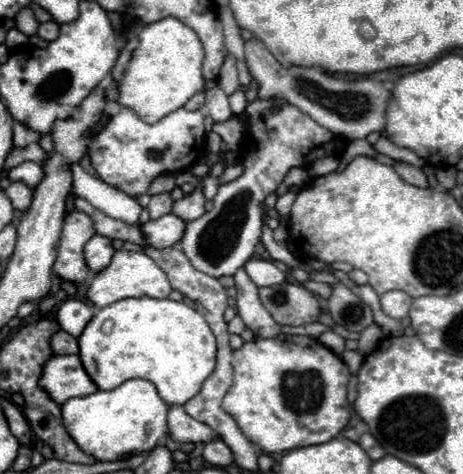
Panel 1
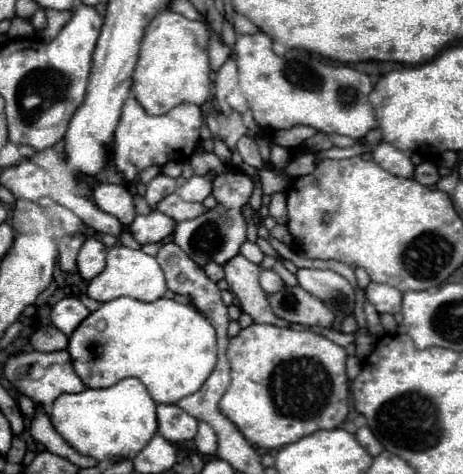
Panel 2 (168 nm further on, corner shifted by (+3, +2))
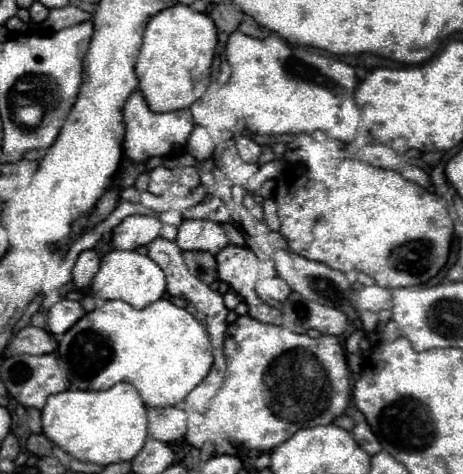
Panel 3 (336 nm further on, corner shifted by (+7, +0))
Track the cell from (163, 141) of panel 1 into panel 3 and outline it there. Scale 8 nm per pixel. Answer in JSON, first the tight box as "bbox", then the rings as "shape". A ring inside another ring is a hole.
{"bbox":[122,90,194,162],"shape":[[[134,90],[130,94],[122,112],[124,112],[124,126],[126,126],[124,154],[132,162],[146,162],[152,156],[164,156],[164,154],[170,154],[174,150],[186,148],[186,140],[190,138],[190,134],[194,130],[194,118],[192,118],[192,112],[188,108],[176,110],[176,112],[156,114],[146,106],[146,102],[138,90]]]}

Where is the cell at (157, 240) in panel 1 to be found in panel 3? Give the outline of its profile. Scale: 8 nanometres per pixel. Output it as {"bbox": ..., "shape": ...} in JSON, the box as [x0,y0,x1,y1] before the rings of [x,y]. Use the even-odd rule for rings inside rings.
{"bbox":[114,216,162,250],"shape":[[[128,216],[114,228],[114,246],[120,250],[134,250],[138,246],[148,246],[160,236],[162,222],[156,216]]]}

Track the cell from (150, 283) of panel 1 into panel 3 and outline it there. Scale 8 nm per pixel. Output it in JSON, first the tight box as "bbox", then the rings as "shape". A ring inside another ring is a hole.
{"bbox":[90,250,166,308],"shape":[[[110,250],[102,258],[102,266],[92,280],[90,294],[104,300],[124,300],[134,308],[144,308],[164,296],[166,280],[162,268],[152,262],[148,256],[138,254],[136,250]]]}

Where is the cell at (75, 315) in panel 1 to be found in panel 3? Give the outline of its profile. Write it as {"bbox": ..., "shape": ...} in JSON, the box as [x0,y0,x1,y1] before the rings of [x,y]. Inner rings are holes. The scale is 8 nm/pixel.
{"bbox":[48,298,84,334],"shape":[[[62,298],[58,300],[50,310],[48,310],[48,330],[52,334],[64,334],[72,324],[76,324],[76,320],[80,320],[84,316],[84,308],[80,302],[76,300],[68,300]]]}

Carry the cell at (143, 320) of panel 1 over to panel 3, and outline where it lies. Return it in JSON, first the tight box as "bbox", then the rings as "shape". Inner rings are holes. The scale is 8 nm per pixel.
{"bbox":[58,298,212,406],"shape":[[[160,298],[150,306],[136,310],[124,300],[106,300],[102,306],[80,318],[60,340],[58,356],[68,370],[70,386],[78,390],[106,390],[122,380],[132,382],[146,406],[176,406],[194,390],[212,368],[212,346],[206,328],[184,308]]]}

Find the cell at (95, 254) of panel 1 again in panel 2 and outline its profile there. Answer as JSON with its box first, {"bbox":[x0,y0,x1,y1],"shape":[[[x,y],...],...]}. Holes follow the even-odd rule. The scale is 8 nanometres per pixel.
{"bbox":[78,236,106,280],"shape":[[[94,236],[86,238],[86,242],[78,252],[80,276],[84,280],[92,280],[96,274],[100,274],[100,270],[104,270],[104,262],[106,262],[106,246]]]}

